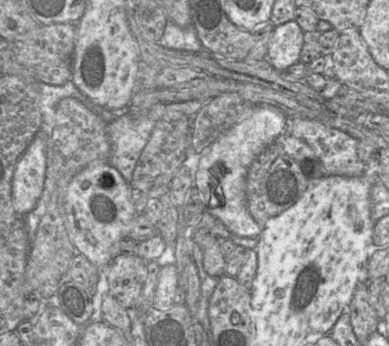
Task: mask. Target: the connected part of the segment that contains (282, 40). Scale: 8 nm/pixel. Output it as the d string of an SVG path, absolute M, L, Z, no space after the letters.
M295 20L275 26L268 43L267 59L277 71L298 63L304 41L304 31Z

